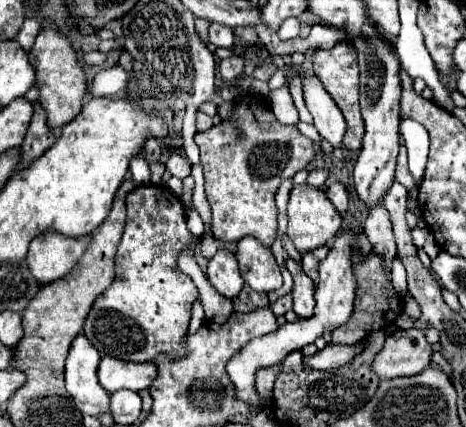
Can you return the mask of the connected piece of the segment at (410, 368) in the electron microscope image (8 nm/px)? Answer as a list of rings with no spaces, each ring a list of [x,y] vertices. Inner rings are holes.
[[[396,330],[386,338],[382,352],[376,356],[372,370],[380,380],[398,376],[416,376],[430,366],[432,348],[424,330]]]

